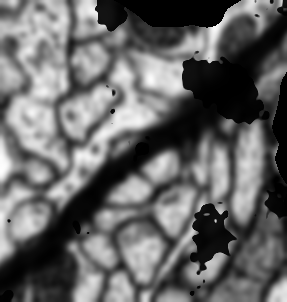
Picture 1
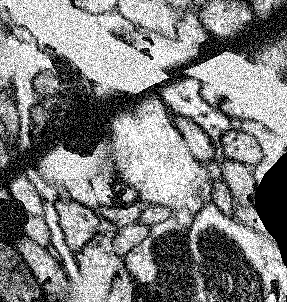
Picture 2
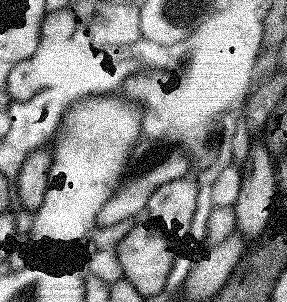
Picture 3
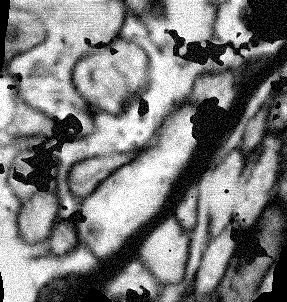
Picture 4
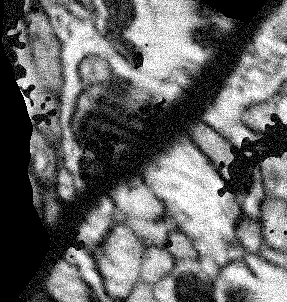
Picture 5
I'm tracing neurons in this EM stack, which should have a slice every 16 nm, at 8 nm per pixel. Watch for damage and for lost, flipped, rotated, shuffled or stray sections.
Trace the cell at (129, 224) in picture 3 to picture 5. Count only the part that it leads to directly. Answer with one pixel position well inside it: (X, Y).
(149, 232)

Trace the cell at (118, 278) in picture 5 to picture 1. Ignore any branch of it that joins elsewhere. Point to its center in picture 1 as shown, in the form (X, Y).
(141, 247)

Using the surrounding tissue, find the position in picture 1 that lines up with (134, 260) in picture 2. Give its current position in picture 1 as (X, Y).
(95, 280)

